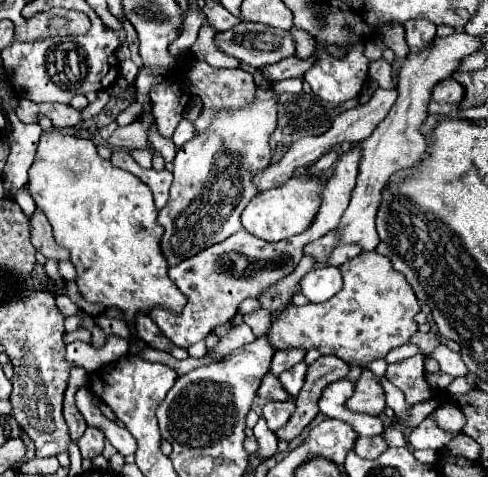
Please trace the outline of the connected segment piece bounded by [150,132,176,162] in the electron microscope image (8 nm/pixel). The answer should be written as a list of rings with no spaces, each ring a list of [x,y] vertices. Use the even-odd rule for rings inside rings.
[[[154,132],[150,136],[150,140],[152,140],[152,144],[156,146],[156,150],[162,154],[162,158],[166,162],[172,162],[174,160],[174,156],[176,156],[176,144],[172,142],[172,138],[162,138],[158,132]]]

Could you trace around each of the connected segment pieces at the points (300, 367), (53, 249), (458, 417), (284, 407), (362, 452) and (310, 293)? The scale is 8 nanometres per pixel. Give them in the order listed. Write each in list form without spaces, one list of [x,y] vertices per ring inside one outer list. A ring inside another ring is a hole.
[[[298,362],[294,368],[290,368],[290,370],[286,370],[286,372],[280,374],[280,382],[282,382],[284,390],[286,390],[292,398],[298,396],[300,388],[302,388],[302,384],[304,384],[306,368],[308,368],[306,362]]]
[[[36,210],[36,214],[32,216],[32,220],[30,220],[30,230],[32,230],[32,244],[34,244],[34,248],[36,248],[40,254],[44,254],[46,258],[52,258],[52,260],[56,260],[56,262],[70,260],[68,250],[62,248],[62,246],[58,246],[58,244],[54,242],[52,226],[50,226],[50,222],[46,220],[46,216],[44,216],[40,210]]]
[[[444,402],[442,406],[438,406],[434,410],[434,418],[436,418],[438,426],[448,432],[460,432],[466,424],[466,416],[462,414],[462,410],[450,402]]]
[[[294,400],[266,402],[264,408],[262,408],[262,416],[266,418],[272,432],[282,428],[290,420],[290,414],[294,414]]]
[[[382,434],[380,436],[370,436],[370,438],[358,438],[356,444],[354,444],[356,454],[360,458],[370,458],[370,460],[378,458],[386,448],[388,446],[386,446],[386,440],[384,440]]]
[[[328,266],[328,268],[318,268],[318,270],[310,270],[302,280],[302,294],[318,304],[318,302],[326,302],[330,300],[340,288],[342,288],[342,276],[340,270],[336,266]]]

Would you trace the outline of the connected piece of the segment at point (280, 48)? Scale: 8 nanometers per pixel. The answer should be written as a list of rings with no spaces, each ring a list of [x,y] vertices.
[[[240,22],[226,32],[218,32],[214,38],[218,50],[238,58],[248,68],[260,68],[294,56],[292,36],[266,24]]]

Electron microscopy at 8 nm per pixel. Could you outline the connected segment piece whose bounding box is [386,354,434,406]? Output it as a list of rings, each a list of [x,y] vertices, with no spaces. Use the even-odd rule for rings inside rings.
[[[418,354],[402,362],[390,364],[386,370],[386,378],[406,394],[410,406],[434,396],[434,390],[424,380],[425,359],[426,356]]]

